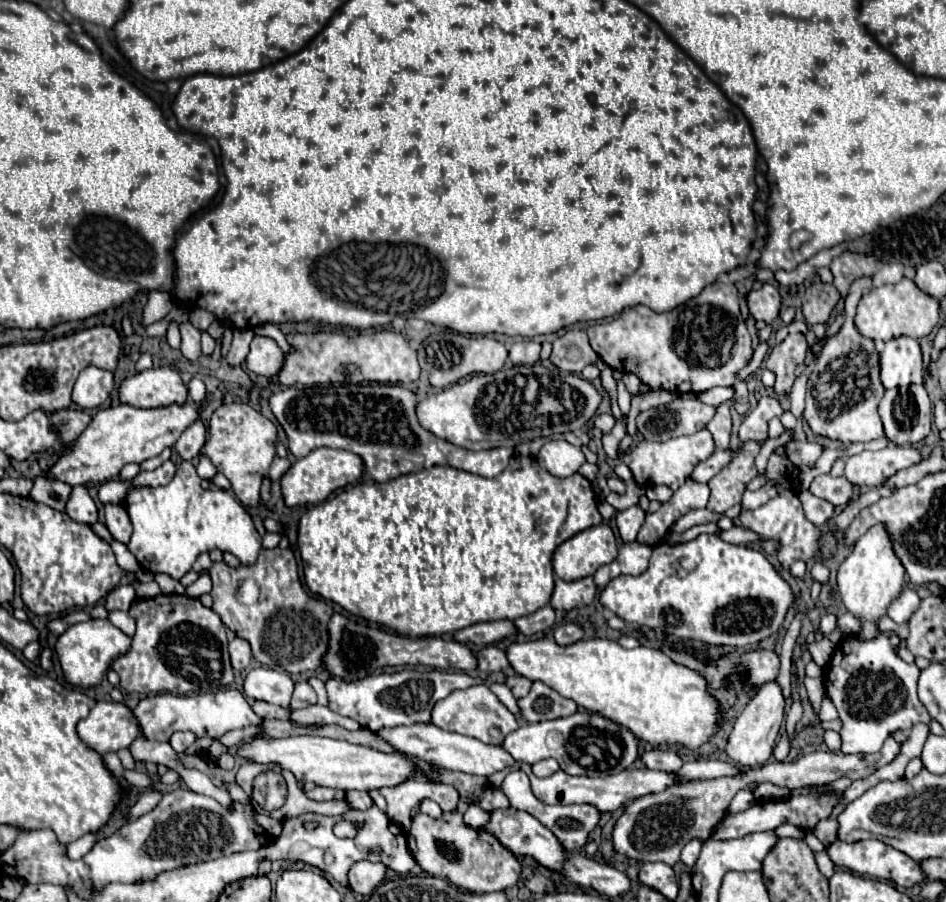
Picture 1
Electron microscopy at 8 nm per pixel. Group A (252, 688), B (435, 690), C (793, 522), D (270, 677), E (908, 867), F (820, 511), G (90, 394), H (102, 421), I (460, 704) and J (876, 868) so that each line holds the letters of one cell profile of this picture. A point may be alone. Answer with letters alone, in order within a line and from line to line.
A D
B
C
E J
F
G
H
I

